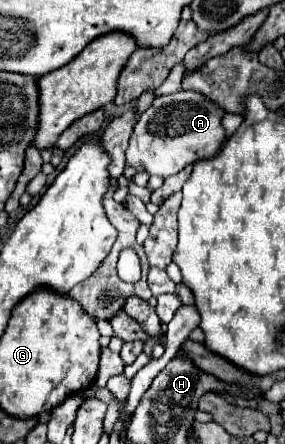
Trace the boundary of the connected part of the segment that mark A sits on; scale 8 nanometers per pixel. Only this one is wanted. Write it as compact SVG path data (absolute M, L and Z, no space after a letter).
M179 90L169 96L157 96L133 128L129 148L125 152L125 174L147 172L151 176L155 174L167 178L181 172L187 164L193 164L199 158L215 156L225 140L225 130L221 126L223 114L225 110L193 90Z

